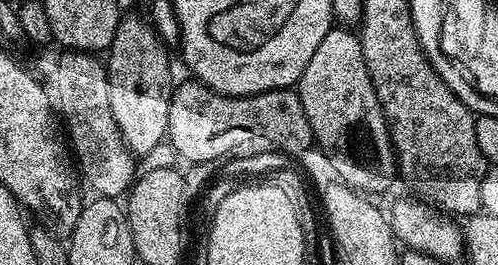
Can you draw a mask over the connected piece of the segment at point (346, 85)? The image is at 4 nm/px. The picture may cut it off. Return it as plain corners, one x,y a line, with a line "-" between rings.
333,28
326,32
326,36
322,36
322,44
318,44
310,64
306,64
306,72
302,72
298,93
306,112
306,120
310,120
315,145
330,158
339,181
361,192
384,190
392,181
397,181
396,154
392,151
388,125
384,123
384,113
378,104
378,96
374,92
374,84
362,56
362,44
351,29

